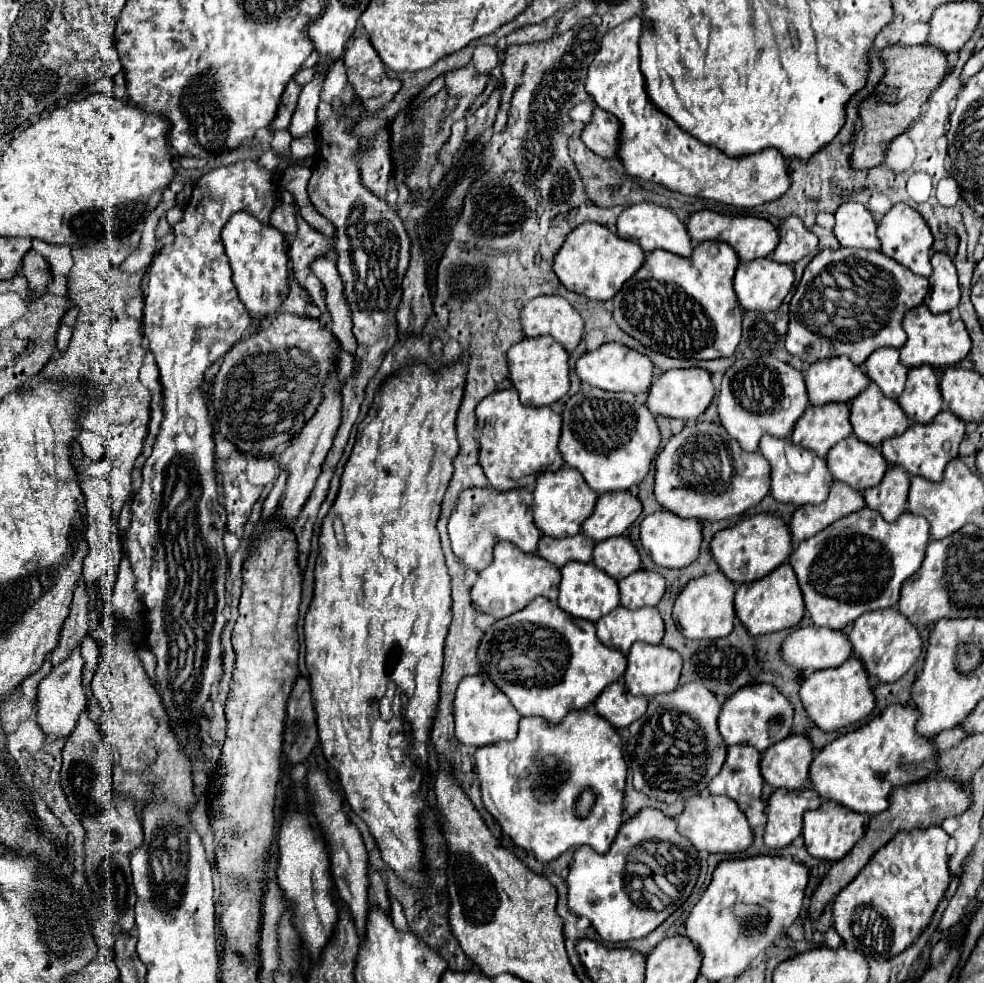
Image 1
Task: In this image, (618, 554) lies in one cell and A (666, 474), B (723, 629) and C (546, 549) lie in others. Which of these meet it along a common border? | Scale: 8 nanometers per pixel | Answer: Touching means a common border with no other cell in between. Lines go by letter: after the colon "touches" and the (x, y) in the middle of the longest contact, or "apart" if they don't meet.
A: apart
B: apart
C: touches (592, 551)

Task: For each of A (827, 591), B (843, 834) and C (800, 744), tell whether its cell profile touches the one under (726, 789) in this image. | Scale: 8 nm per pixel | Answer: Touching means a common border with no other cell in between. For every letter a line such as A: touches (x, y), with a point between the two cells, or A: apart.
A: apart
B: apart
C: touches (760, 768)

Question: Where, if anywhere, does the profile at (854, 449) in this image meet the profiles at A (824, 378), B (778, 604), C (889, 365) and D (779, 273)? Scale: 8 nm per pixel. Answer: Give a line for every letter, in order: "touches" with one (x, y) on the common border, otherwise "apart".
A: apart
B: apart
C: apart
D: apart

